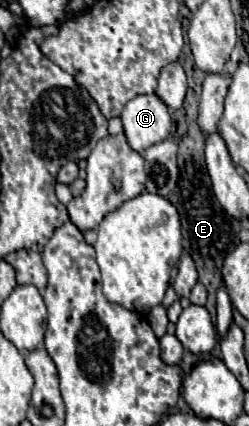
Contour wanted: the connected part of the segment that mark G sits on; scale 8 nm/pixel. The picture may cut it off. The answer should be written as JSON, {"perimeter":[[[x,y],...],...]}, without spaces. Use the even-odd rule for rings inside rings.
{"perimeter":[[[138,94],[124,106],[120,118],[128,144],[136,152],[144,152],[148,146],[166,140],[172,130],[170,110],[156,94]]]}

